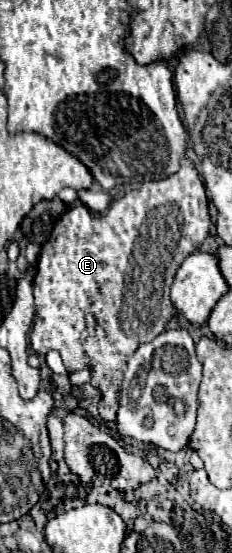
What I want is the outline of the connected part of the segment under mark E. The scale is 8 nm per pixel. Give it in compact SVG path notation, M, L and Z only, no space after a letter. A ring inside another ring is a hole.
M183 158L179 172L157 182L145 182L141 190L133 190L115 200L105 214L93 214L87 206L77 202L57 220L53 234L43 244L35 274L37 314L31 332L31 346L37 354L57 350L69 372L87 366L91 368L91 384L103 394L99 404L103 420L115 420L119 386L123 372L127 370L127 358L143 342L159 336L175 316L175 308L169 298L171 282L181 262L191 252L199 250L209 230L211 216L205 186L193 162Z

